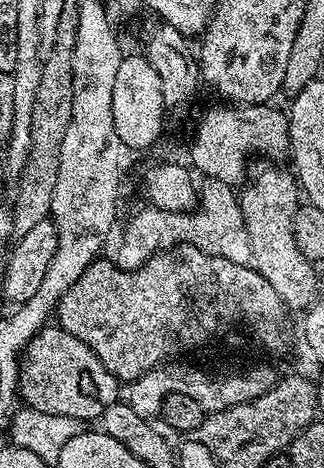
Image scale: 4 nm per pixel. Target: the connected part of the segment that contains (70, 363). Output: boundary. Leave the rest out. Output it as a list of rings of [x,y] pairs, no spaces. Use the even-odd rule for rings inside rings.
[[[45,326],[24,347],[20,357],[18,396],[27,407],[42,414],[96,422],[109,406],[121,399],[122,384],[102,366],[98,354],[86,342],[74,338],[62,327]]]

